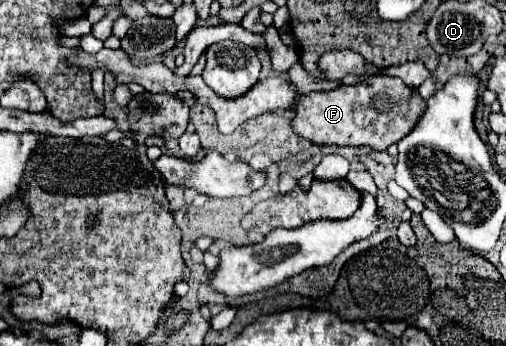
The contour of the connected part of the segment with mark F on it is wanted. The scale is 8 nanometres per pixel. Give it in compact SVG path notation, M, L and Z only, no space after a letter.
M374 75L356 85L340 85L332 91L300 93L292 105L292 129L316 145L368 145L384 151L388 145L398 143L426 109L424 99L416 89L410 89L398 77Z

